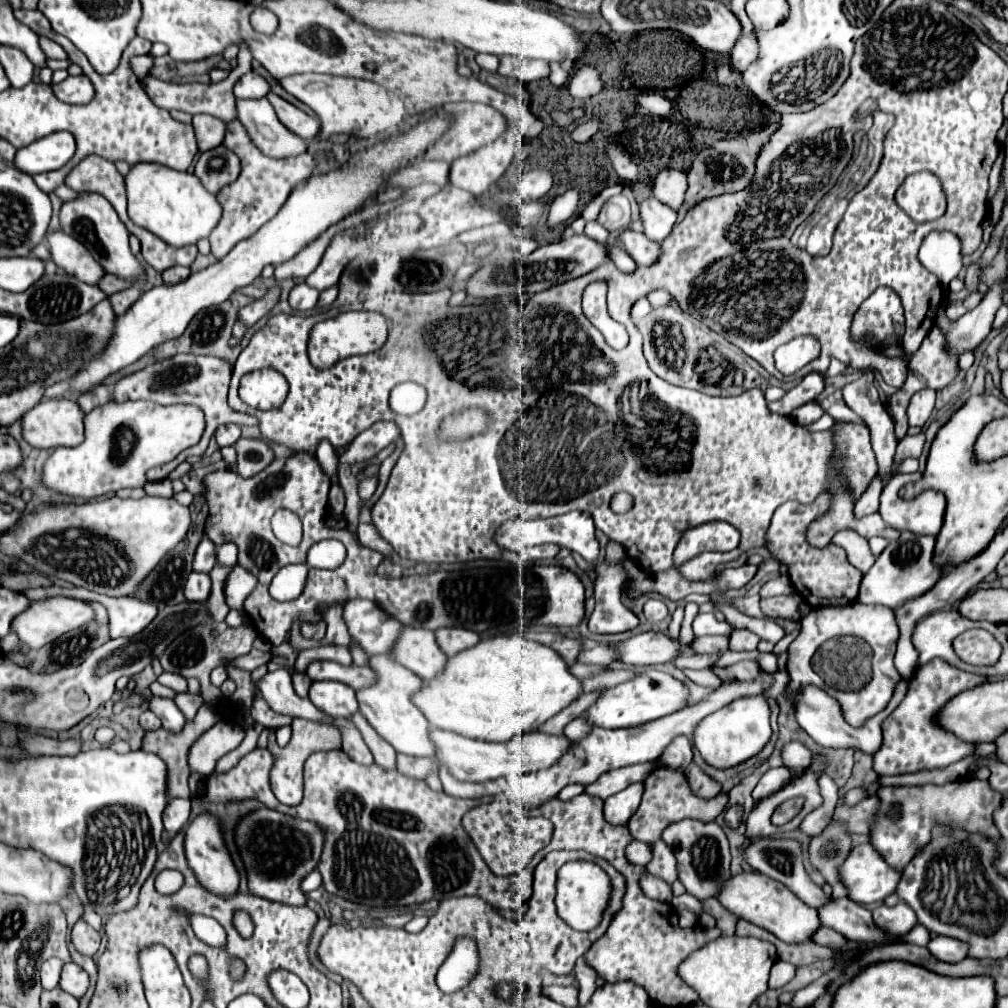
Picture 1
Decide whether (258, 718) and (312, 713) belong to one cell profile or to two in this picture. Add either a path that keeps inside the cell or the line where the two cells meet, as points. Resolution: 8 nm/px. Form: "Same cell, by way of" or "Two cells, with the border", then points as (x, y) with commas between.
Two cells, with the border (260, 695), (269, 703), (271, 710), (277, 711), (279, 714), (289, 715), (291, 716), (291, 718), (294, 719)

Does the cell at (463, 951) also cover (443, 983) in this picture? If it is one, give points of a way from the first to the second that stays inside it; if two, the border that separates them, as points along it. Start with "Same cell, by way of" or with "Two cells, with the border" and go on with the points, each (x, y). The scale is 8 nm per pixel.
Same cell, by way of (458, 967)

